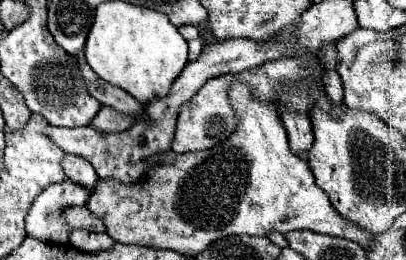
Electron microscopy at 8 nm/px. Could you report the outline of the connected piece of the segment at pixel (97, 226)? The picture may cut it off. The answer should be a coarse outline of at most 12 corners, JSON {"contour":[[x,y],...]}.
{"contour":[[69,207],[65,219],[73,229],[105,233],[103,221],[87,207]]}

